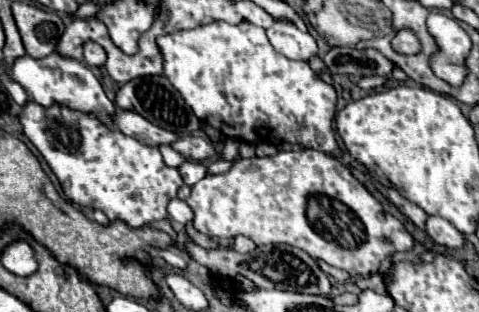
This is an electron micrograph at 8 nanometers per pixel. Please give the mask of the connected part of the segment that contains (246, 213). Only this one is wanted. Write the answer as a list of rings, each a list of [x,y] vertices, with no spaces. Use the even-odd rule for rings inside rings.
[[[316,149],[280,151],[272,157],[238,159],[228,173],[206,175],[198,181],[186,203],[194,211],[194,227],[208,237],[244,235],[256,245],[288,243],[306,251],[312,259],[322,259],[332,267],[348,271],[350,277],[376,273],[380,261],[396,251],[412,251],[416,243],[402,221],[386,213],[372,193],[358,179],[354,179],[338,159]]]

